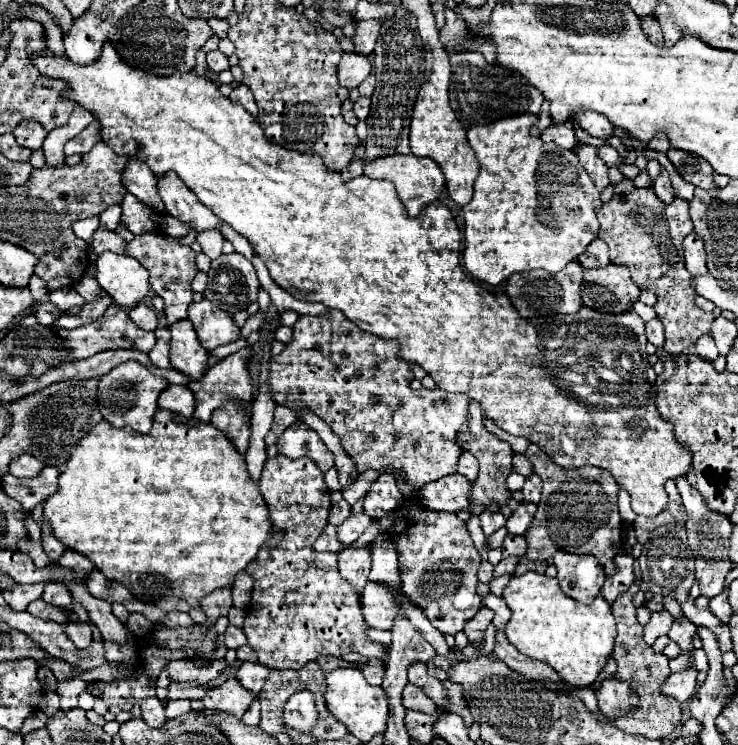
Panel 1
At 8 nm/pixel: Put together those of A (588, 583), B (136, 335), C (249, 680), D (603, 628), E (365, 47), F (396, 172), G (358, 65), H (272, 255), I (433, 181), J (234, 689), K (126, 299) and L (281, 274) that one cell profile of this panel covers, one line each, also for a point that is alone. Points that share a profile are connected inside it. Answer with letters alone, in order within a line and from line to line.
A
B
C
D
E
F I
G
H L
J
K

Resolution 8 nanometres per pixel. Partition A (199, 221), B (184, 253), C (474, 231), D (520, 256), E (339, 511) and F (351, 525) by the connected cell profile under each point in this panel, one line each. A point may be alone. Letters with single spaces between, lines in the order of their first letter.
A
B
C D
E
F

